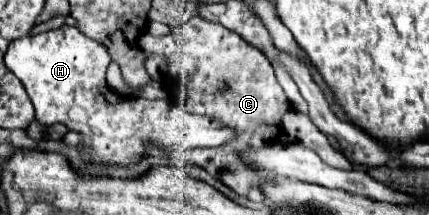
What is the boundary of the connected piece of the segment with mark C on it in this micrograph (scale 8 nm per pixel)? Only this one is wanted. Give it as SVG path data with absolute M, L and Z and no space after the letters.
M193 17L183 27L171 29L171 33L165 37L143 33L139 37L139 45L141 49L157 53L167 61L167 75L181 91L175 101L185 111L209 115L235 129L237 137L231 143L223 143L207 151L193 151L193 165L207 169L215 179L219 179L237 195L249 197L253 189L261 191L261 185L271 179L269 171L251 167L251 161L241 155L245 149L259 149L269 143L297 143L313 149L331 167L351 169L351 163L329 143L329 139L311 123L307 115L291 111L293 107L283 95L283 89L279 87L267 57L259 49L245 43L237 33L227 31L219 23Z

